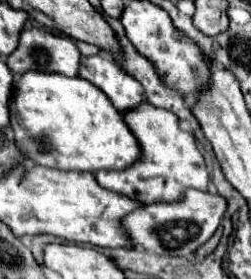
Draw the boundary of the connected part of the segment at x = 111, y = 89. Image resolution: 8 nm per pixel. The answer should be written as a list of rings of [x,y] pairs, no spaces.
[[[109,55],[83,57],[79,77],[99,87],[119,111],[131,111],[143,103],[143,85],[127,75]]]

